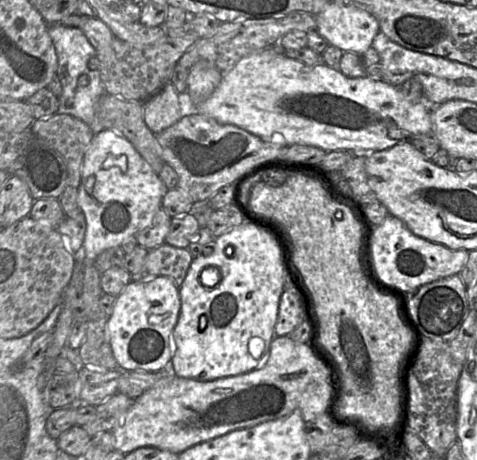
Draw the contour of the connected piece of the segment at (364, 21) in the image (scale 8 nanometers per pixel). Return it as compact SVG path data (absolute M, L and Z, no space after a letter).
M330 3L315 17L317 31L329 45L336 46L343 52L353 52L360 56L372 47L374 37L380 32L378 20L370 12L358 6Z

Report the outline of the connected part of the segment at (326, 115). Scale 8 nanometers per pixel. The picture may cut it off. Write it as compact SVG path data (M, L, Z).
M278 45L241 58L223 74L220 84L207 100L196 106L197 112L219 123L238 126L267 142L283 146L303 144L319 147L327 152L376 152L411 141L419 135L431 135L432 109L433 106L424 100L409 101L400 87L384 80L373 80L366 75L349 78L323 61L306 65L288 57Z

